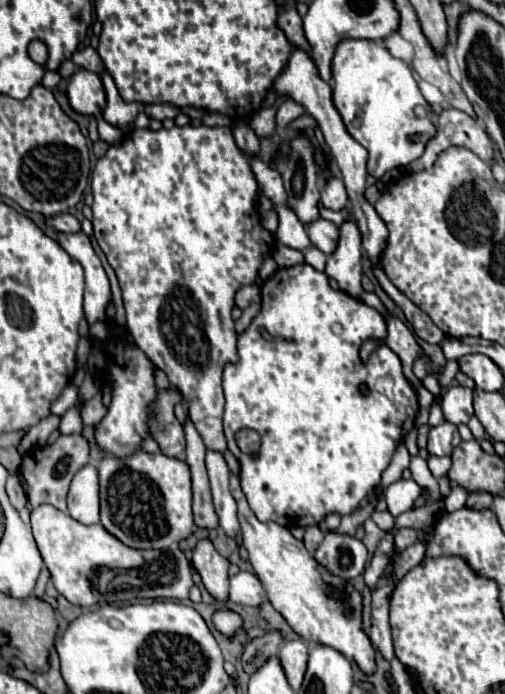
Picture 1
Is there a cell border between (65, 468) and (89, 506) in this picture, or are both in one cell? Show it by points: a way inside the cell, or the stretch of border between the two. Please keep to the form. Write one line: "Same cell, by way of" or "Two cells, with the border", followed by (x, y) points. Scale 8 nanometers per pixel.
Two cells, with the border (66, 511), (66, 499), (72, 479), (75, 477), (75, 474), (79, 470), (81, 470), (81, 468), (84, 468), (87, 464), (90, 463)

